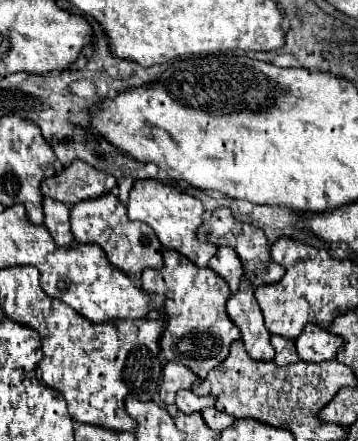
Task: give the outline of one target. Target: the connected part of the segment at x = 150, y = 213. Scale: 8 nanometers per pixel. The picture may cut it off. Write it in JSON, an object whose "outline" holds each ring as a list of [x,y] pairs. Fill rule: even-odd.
{"outline":[[[154,179],[136,181],[132,191],[130,191],[128,217],[132,221],[142,221],[142,223],[150,225],[166,249],[178,251],[184,257],[188,257],[192,263],[206,267],[208,261],[214,257],[216,247],[202,243],[196,237],[196,229],[202,223],[202,213],[204,213],[204,207],[196,197],[190,197],[190,195],[186,195],[186,193],[182,193],[170,185],[164,185],[160,181],[154,181]]]}

